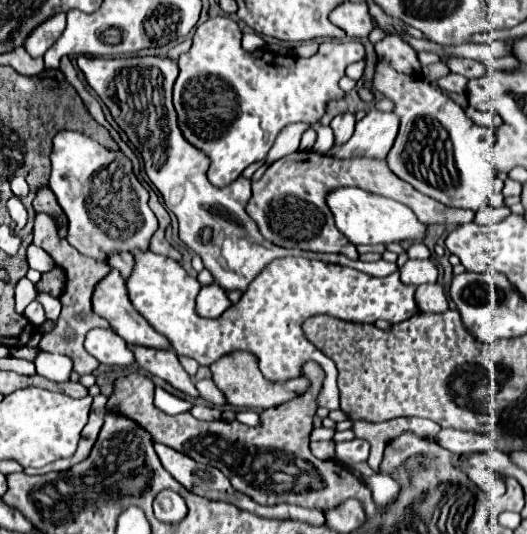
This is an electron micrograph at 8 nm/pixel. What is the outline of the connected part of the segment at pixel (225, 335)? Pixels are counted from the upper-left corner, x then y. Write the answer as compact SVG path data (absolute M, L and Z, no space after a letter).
M136 250L134 258L134 274L126 280L128 296L134 308L170 340L178 356L184 354L198 360L202 366L210 366L232 350L248 350L258 356L260 372L270 382L294 380L302 376L302 364L314 360L326 372L318 404L328 410L340 408L337 368L330 358L304 338L304 320L316 314L328 314L348 322L386 320L390 324L398 324L418 314L418 304L414 298L416 286L402 284L398 272L376 278L354 268L286 256L266 264L262 274L250 282L240 302L230 306L220 318L200 318L196 314L196 296L201 285L196 278L190 278L176 260L150 250Z

